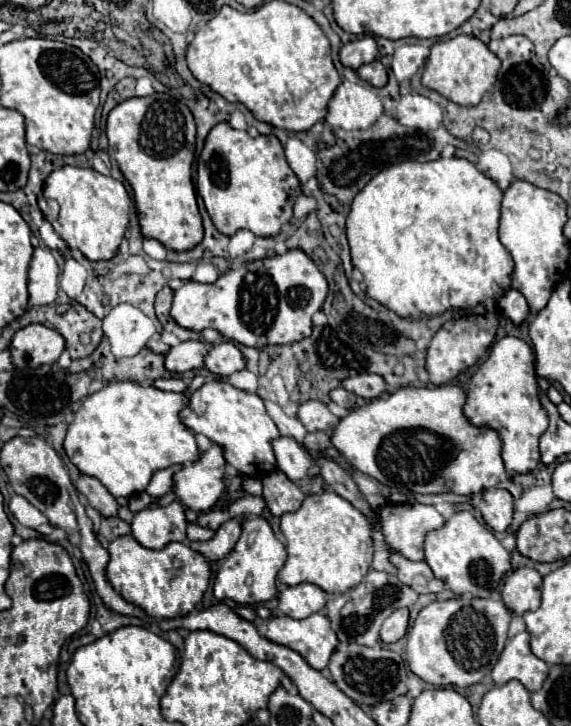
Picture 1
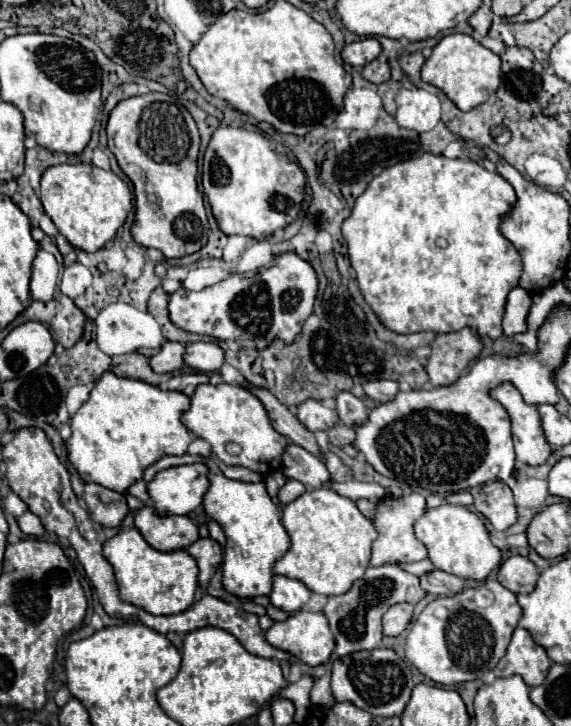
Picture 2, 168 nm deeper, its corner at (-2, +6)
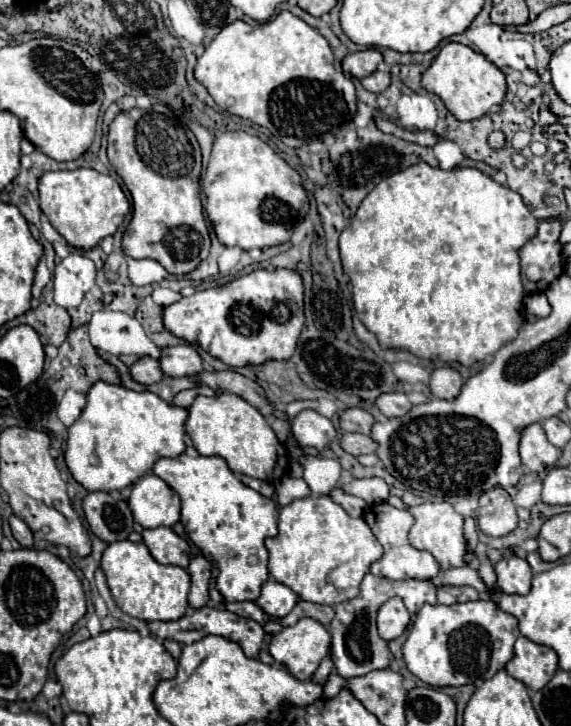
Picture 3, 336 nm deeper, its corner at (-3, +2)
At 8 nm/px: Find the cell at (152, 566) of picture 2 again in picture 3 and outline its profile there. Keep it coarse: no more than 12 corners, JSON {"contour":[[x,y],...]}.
{"contour":[[110,544],[100,568],[116,606],[178,620],[190,576],[144,544]]}

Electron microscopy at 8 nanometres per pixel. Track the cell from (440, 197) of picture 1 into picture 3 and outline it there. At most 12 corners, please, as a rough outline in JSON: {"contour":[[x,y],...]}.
{"contour":[[476,168],[384,178],[340,234],[382,348],[470,368],[524,324],[538,220]]}

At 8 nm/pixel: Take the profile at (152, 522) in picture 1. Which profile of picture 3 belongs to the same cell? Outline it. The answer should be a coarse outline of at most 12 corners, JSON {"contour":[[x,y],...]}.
{"contour":[[172,528],[144,530],[156,562],[188,568],[190,544]]}

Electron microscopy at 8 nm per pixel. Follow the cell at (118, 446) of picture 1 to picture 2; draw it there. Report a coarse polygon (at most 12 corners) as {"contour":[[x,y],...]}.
{"contour":[[105,372],[71,418],[83,482],[125,492],[183,456],[183,392]]}

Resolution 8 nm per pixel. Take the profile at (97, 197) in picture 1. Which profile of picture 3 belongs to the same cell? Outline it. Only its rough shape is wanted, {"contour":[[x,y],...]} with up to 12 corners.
{"contour":[[92,168],[44,172],[40,210],[68,244],[94,248],[130,210]]}

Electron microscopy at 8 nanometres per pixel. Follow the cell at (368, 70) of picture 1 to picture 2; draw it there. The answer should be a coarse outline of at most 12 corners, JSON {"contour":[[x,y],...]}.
{"contour":[[373,60],[363,78],[381,84],[389,78],[389,64]]}

